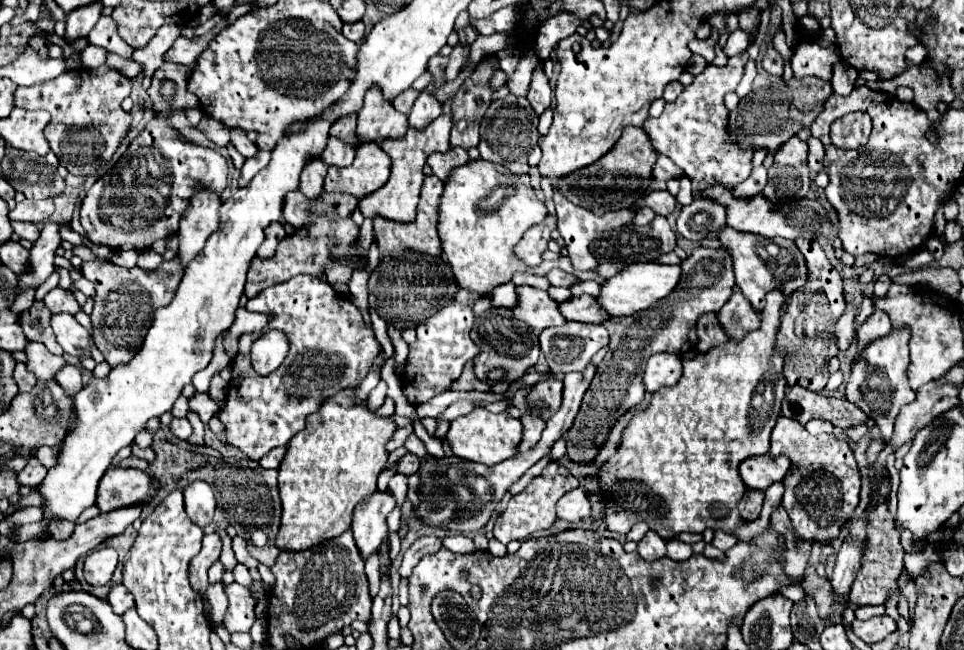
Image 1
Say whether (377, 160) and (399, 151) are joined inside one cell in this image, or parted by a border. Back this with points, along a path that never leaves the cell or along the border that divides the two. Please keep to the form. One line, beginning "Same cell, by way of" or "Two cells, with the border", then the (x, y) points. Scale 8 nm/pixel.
Two cells, with the border (359, 200), (365, 198), (366, 195), (373, 194), (374, 191), (383, 187), (389, 179), (391, 159), (380, 147), (380, 144)

